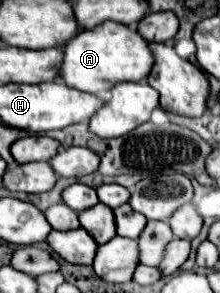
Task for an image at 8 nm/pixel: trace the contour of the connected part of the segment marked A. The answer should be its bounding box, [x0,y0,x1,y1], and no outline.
[61,22,155,96]

